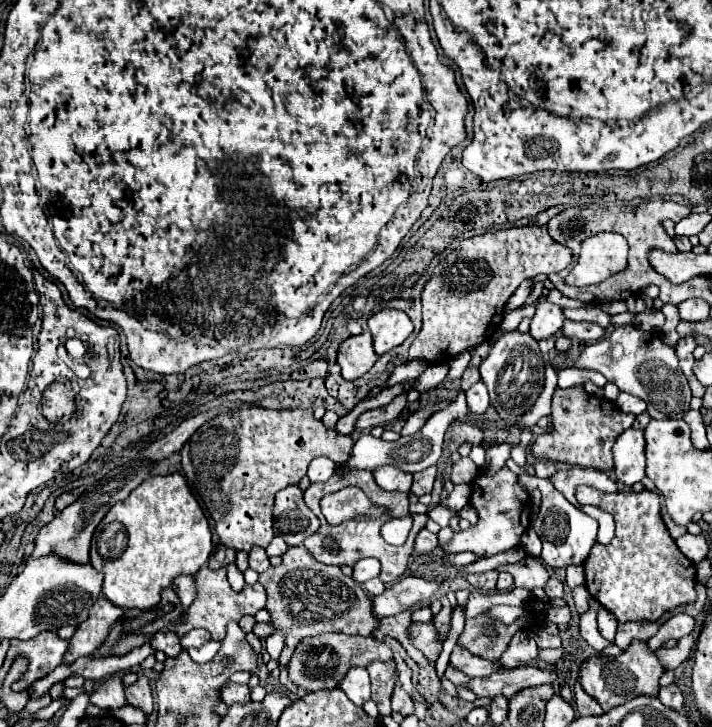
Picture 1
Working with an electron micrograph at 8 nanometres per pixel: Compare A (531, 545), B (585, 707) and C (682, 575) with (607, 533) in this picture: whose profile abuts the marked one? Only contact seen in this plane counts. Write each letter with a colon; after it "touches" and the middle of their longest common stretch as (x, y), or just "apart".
A: apart
B: apart
C: touches (612, 518)

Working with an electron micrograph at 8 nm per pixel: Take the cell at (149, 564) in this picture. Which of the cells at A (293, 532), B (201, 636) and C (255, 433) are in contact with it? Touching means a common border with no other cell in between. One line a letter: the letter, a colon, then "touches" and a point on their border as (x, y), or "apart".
A: apart
B: apart
C: touches (194, 493)

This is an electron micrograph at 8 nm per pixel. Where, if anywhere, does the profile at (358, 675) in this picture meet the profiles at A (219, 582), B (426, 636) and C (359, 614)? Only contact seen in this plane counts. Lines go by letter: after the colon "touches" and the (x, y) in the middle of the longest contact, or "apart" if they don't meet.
A: apart
B: apart
C: apart

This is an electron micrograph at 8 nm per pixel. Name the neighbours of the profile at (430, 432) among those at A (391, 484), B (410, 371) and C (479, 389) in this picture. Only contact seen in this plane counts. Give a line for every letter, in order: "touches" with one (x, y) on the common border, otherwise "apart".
A: touches (395, 467)
B: apart
C: touches (466, 402)

